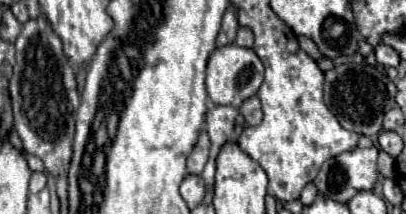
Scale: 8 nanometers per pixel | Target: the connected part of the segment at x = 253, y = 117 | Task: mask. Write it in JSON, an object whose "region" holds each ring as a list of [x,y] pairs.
{"region":[[[258,97],[246,99],[240,105],[238,111],[244,115],[244,119],[246,119],[248,125],[260,125],[260,121],[262,121],[262,105],[260,105],[260,99]]]}

